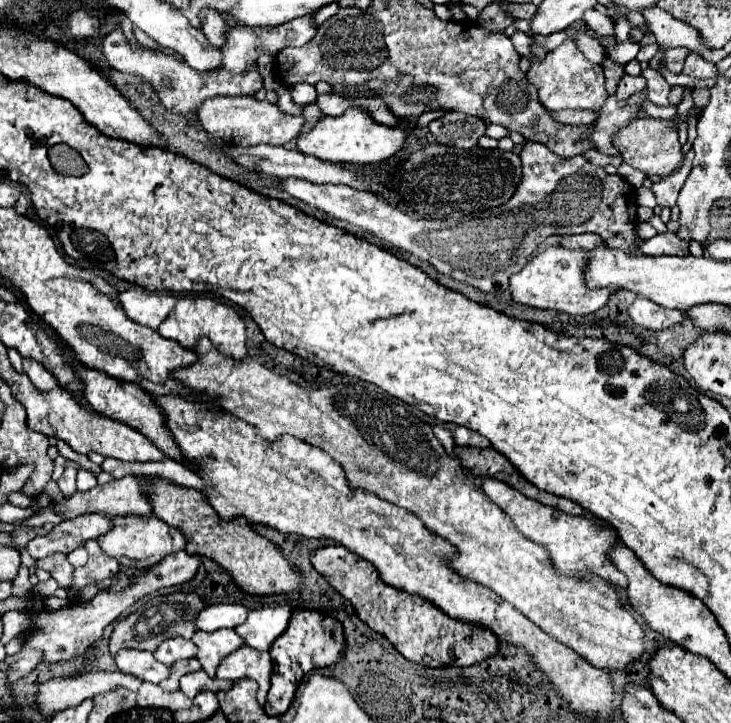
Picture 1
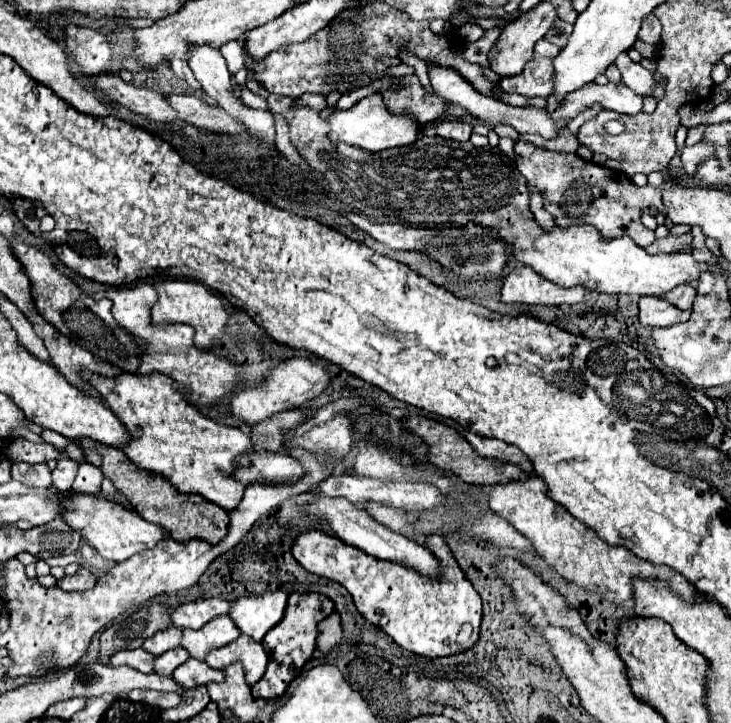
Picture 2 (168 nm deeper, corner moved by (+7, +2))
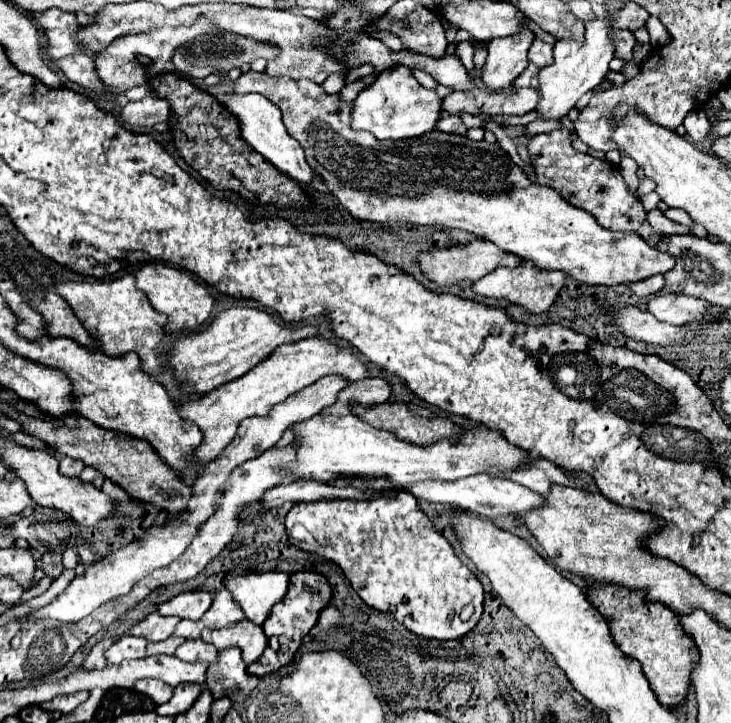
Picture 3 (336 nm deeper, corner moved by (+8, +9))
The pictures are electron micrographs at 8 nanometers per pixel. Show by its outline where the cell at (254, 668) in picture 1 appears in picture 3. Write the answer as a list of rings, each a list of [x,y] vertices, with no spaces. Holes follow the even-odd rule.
[[[242,619],[240,623],[234,623],[230,627],[224,627],[218,631],[204,629],[202,639],[206,643],[212,643],[218,651],[222,651],[226,647],[242,649],[242,657],[244,657],[246,665],[252,665],[268,645],[268,639],[266,639],[262,627],[252,625],[252,621],[248,621],[248,619]]]

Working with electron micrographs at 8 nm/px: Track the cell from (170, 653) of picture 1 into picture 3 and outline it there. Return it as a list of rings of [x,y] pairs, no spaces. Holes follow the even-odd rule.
[[[150,613],[144,621],[130,629],[130,635],[144,637],[146,641],[164,641],[174,633],[180,617],[164,617],[160,613]]]

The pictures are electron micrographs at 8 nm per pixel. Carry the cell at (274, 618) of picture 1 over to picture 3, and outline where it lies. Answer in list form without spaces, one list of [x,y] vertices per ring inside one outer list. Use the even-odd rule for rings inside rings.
[[[252,573],[244,577],[234,577],[226,583],[232,599],[242,607],[244,615],[262,625],[270,615],[272,607],[280,603],[288,591],[286,573]]]

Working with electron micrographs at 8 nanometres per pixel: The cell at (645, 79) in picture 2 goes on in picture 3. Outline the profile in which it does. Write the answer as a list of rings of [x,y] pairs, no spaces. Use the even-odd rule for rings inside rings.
[[[616,31],[614,35],[616,35],[614,37],[616,39],[616,53],[614,53],[614,57],[622,59],[626,63],[632,63],[632,47],[636,45],[634,35],[630,31]]]

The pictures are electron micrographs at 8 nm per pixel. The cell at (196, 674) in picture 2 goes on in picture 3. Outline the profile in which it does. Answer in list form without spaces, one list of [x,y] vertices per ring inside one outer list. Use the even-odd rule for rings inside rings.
[[[194,639],[194,641],[184,641],[176,649],[176,657],[182,659],[182,661],[188,661],[188,663],[202,661],[202,663],[212,665],[216,661],[216,657],[218,657],[218,651],[210,643],[204,643],[202,639]]]

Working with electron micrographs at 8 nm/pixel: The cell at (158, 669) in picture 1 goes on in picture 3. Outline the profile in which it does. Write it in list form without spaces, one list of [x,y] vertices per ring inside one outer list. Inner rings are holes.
[[[122,635],[108,651],[106,651],[106,659],[108,663],[118,665],[124,659],[144,659],[146,657],[146,641],[140,637],[132,637],[132,635]]]

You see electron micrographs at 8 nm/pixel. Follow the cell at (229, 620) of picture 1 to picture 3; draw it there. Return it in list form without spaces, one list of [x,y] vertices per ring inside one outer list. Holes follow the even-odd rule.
[[[186,591],[158,607],[160,615],[176,615],[180,619],[198,621],[212,605],[214,595],[208,591]]]

